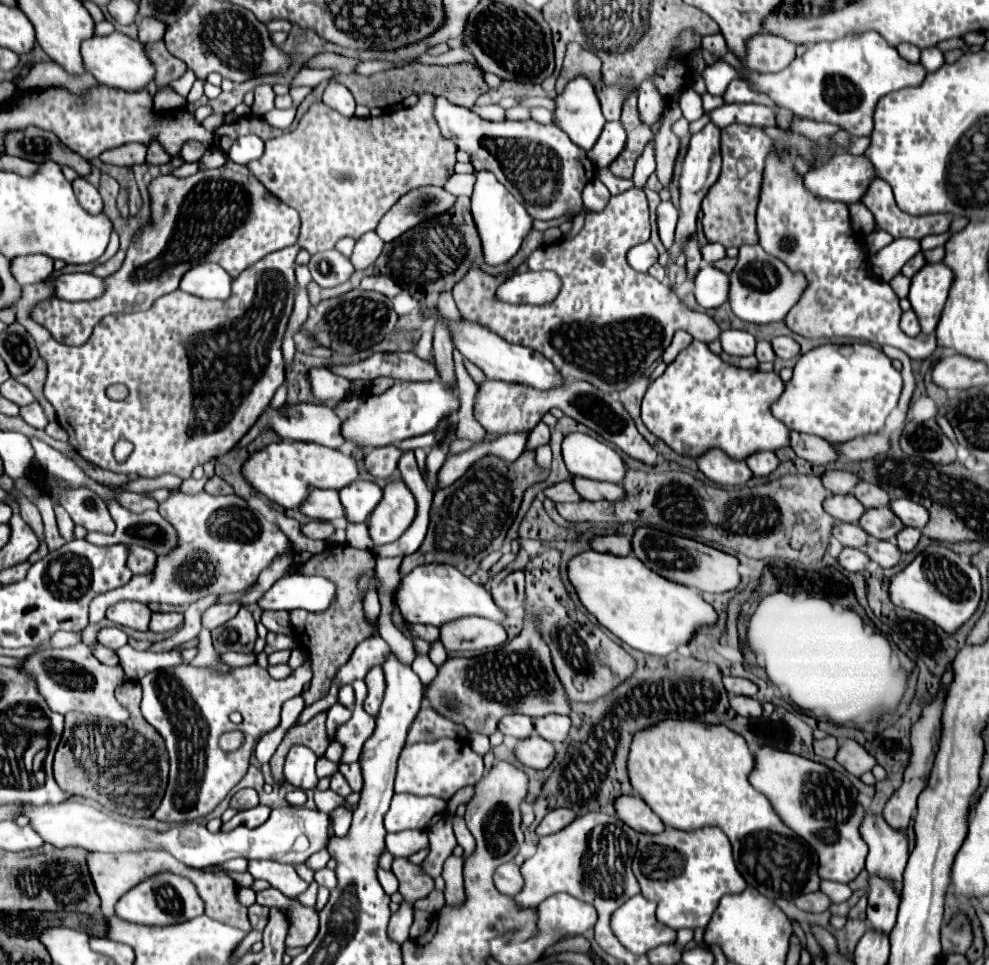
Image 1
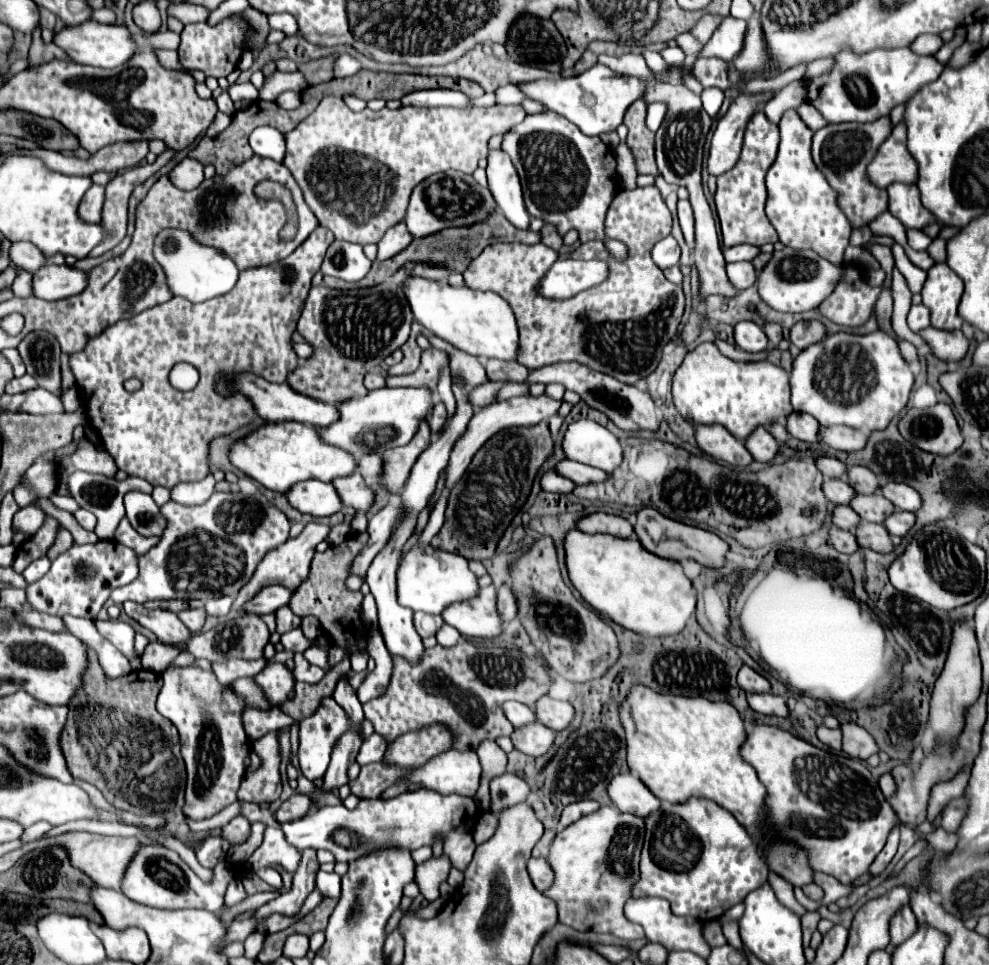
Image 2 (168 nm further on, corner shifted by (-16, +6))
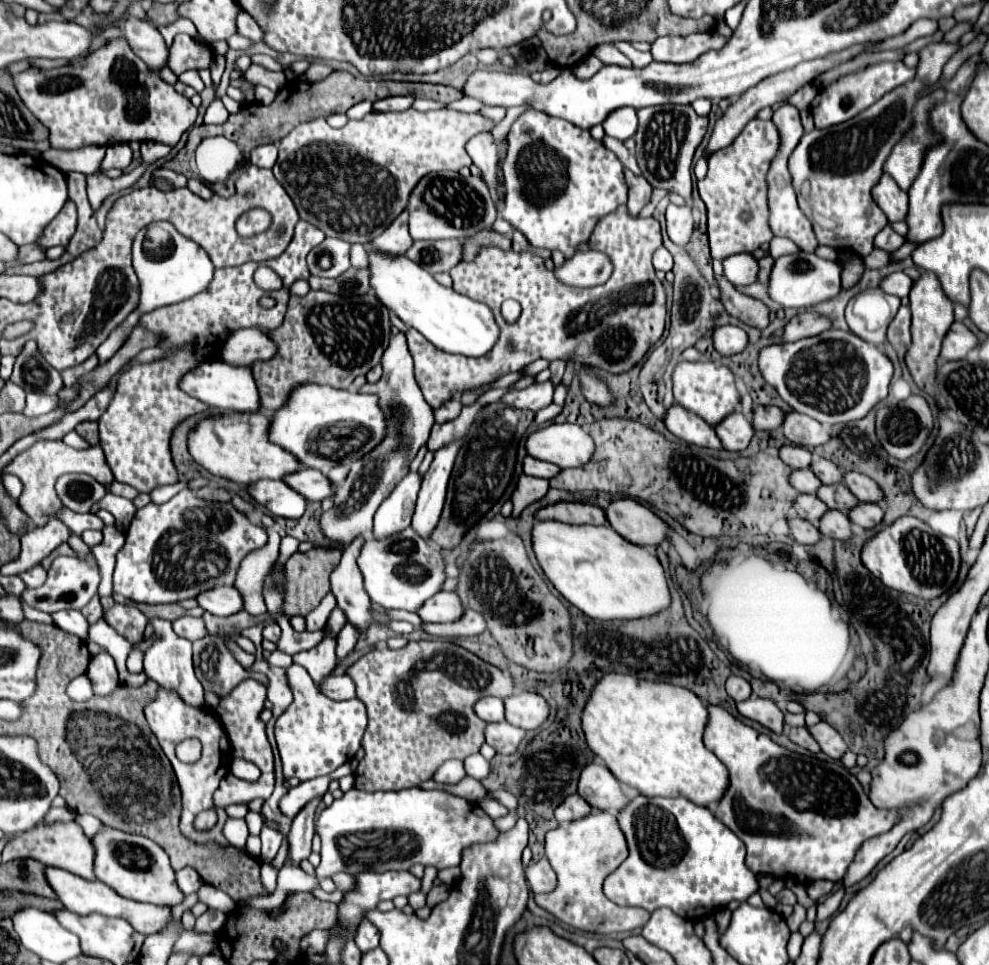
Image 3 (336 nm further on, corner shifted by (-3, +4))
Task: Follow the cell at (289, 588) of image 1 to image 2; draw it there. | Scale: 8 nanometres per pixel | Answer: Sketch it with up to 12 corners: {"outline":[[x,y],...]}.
{"outline":[[280,584],[262,588],[244,610],[270,614],[286,606],[294,590]]}

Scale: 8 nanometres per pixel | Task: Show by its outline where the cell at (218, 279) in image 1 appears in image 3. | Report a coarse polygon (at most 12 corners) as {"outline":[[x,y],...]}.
{"outline":[[169,222],[135,236],[139,306],[99,346],[107,362],[143,314],[209,286],[207,252]]}

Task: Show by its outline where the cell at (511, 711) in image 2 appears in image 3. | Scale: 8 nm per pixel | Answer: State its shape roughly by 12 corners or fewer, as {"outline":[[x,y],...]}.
{"outline":[[485,696],[475,714],[485,722],[503,720],[503,700]]}

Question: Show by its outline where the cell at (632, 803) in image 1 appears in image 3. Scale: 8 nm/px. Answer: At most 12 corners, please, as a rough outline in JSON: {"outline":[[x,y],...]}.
{"outline":[[587,762],[577,792],[601,810],[619,812],[629,798],[601,764]]}

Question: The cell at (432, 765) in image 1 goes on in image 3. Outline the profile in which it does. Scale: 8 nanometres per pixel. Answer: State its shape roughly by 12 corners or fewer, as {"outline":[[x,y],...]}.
{"outline":[[447,760],[433,780],[455,784],[465,778],[461,760]]}

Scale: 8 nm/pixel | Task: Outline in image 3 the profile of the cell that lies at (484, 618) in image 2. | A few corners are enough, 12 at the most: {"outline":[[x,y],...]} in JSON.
{"outline":[[437,592],[419,610],[423,622],[455,622],[463,606]]}

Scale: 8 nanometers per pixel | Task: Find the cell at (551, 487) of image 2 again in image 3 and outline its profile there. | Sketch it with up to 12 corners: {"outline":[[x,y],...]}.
{"outline":[[521,474],[513,490],[513,516],[543,498],[545,478]]}

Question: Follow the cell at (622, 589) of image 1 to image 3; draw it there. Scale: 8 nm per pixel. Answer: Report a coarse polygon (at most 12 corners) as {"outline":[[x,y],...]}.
{"outline":[[535,522],[535,558],[583,614],[647,618],[663,566],[609,524]]}

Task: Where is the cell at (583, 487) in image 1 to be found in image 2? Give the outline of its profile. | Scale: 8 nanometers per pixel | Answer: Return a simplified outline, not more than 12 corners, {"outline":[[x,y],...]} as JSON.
{"outline":[[564,460],[556,472],[574,484],[606,482],[608,474],[580,462]]}

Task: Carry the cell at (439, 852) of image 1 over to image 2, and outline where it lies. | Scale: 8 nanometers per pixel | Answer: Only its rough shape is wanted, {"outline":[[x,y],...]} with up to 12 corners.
{"outline":[[446,854],[416,866],[416,884],[428,902],[440,896],[452,862]]}

